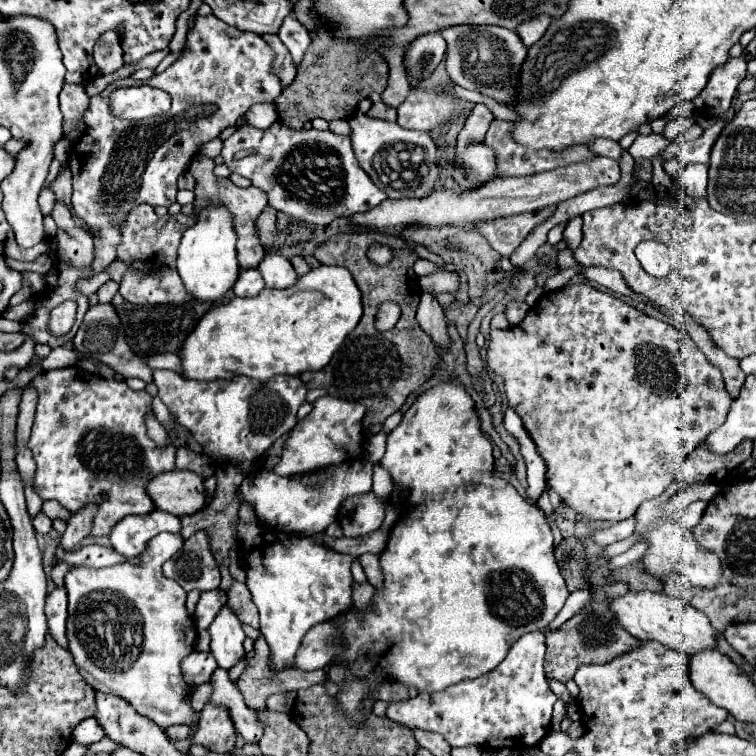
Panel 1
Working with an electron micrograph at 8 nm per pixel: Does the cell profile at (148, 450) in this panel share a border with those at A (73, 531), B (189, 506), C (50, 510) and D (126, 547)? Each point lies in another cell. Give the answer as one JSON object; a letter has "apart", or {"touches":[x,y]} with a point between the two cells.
{"A":{"touches":[95,514]},"B":{"touches":[149,480]},"C":{"touches":[59,503]},"D":{"touches":[128,515]}}

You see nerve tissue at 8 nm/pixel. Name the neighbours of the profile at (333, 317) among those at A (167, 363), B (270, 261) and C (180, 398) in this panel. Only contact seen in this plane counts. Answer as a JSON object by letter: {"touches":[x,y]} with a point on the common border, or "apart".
{"A":{"touches":[181,363]},"B":{"touches":[284,287]},"C":{"touches":[239,375]}}

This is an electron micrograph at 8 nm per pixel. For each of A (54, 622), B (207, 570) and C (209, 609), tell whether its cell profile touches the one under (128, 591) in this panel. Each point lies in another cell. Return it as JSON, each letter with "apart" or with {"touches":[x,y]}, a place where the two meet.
{"A":{"touches":[67,616]},"B":{"touches":[171,577]},"C":{"touches":[194,622]}}

